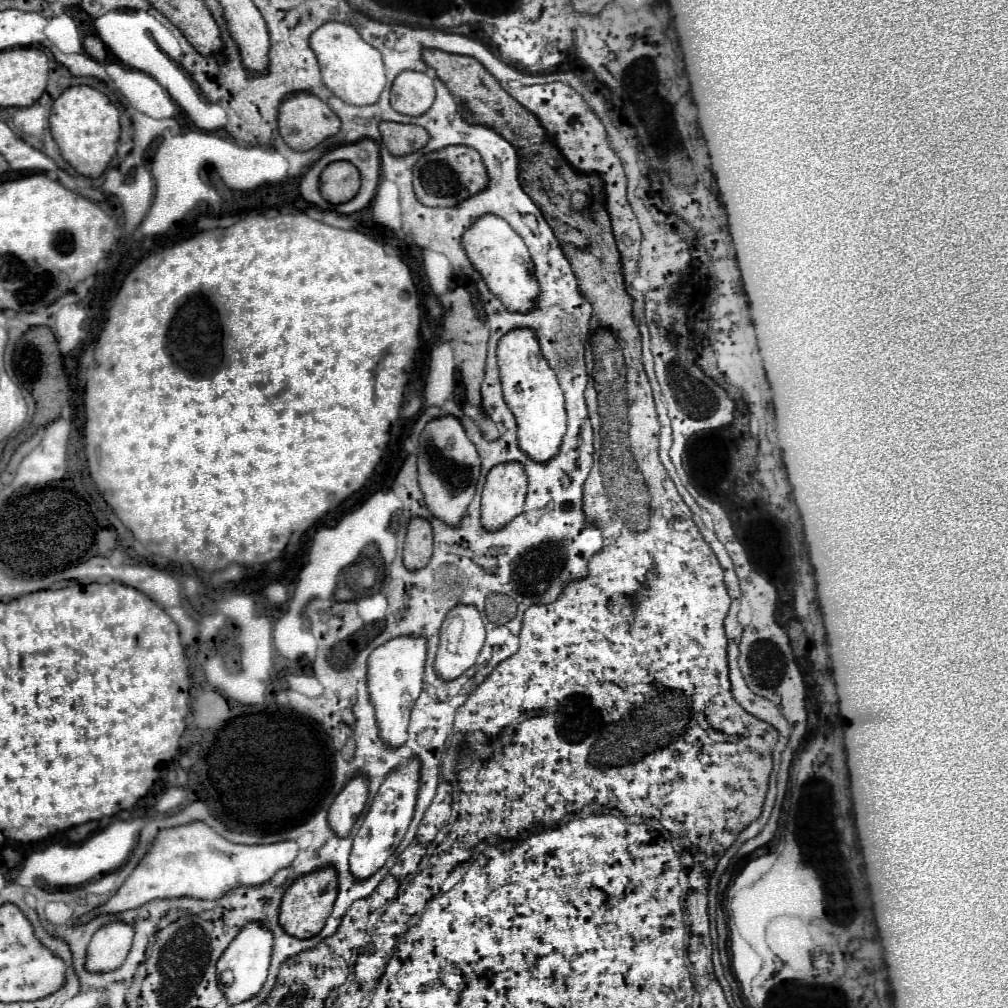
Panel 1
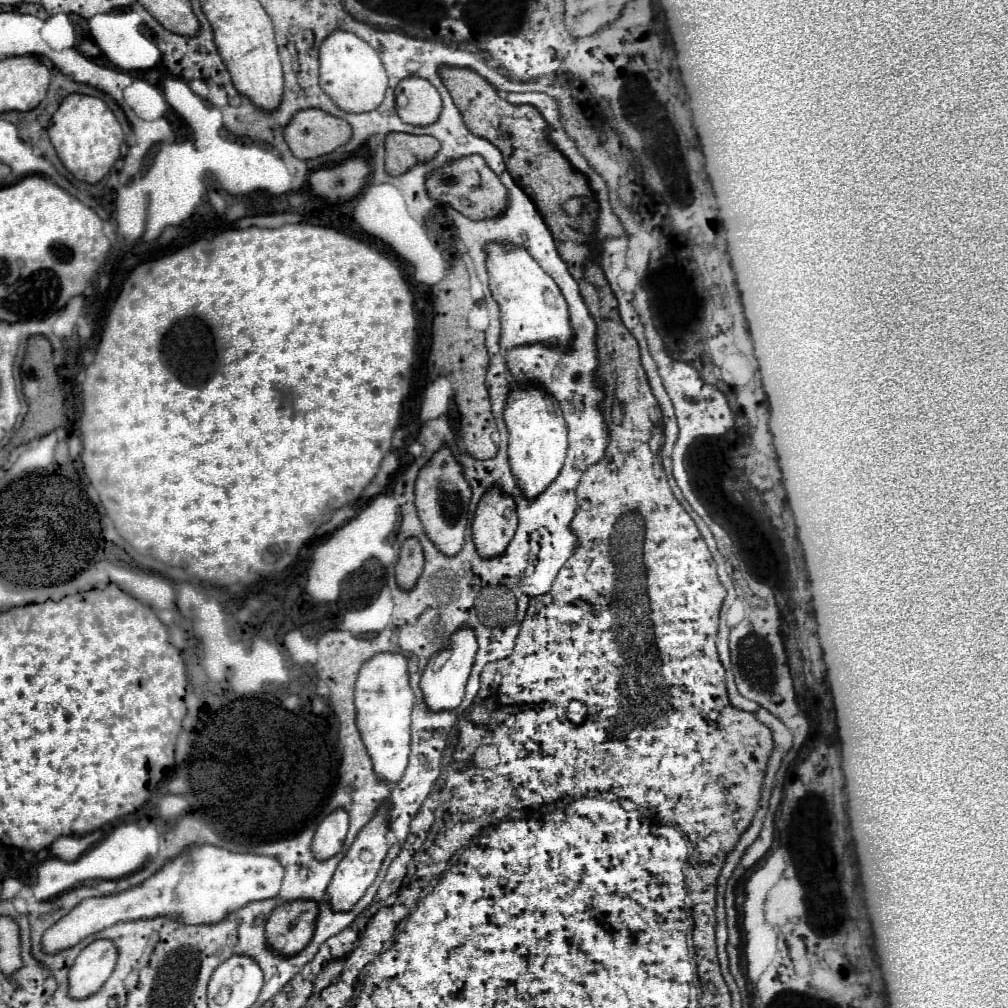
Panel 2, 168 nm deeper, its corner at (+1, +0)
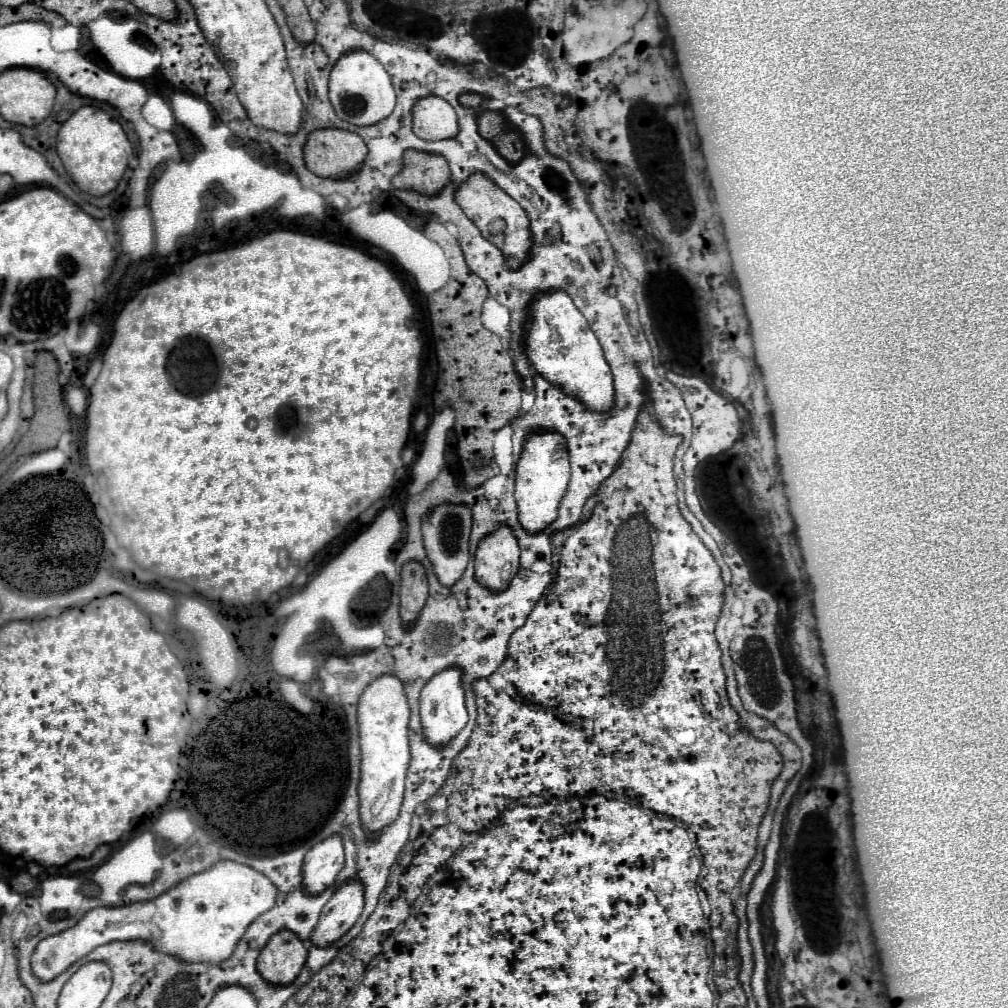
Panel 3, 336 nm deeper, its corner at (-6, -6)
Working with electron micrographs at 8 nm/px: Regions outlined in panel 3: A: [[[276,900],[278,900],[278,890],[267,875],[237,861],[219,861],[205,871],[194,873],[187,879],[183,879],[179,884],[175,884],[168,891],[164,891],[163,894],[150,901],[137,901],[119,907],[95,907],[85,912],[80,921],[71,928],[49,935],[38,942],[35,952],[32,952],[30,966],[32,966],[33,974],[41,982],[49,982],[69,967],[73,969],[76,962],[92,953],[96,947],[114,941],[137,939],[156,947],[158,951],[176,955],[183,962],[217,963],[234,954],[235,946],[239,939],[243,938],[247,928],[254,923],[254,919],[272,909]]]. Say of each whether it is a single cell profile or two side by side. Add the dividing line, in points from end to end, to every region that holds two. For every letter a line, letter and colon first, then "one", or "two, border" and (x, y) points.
A: one

